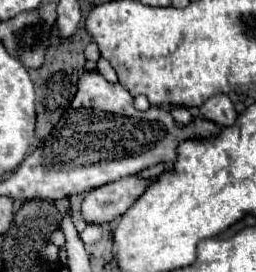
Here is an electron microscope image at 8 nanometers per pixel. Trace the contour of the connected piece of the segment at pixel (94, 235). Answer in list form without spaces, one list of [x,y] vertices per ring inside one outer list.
[[[87,225],[87,229],[79,237],[83,239],[83,243],[95,243],[103,237],[103,231],[99,225]]]

